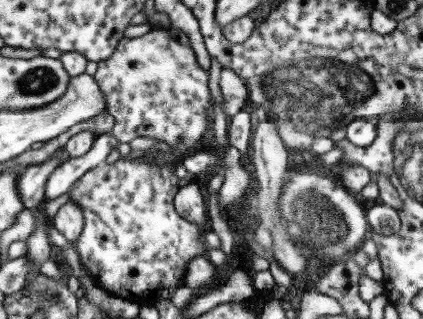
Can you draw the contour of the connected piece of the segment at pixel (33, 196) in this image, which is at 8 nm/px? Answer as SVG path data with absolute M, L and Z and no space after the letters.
M48 157L44 162L24 169L17 189L26 209L34 209L45 201L45 190L51 174L63 162L58 157Z

